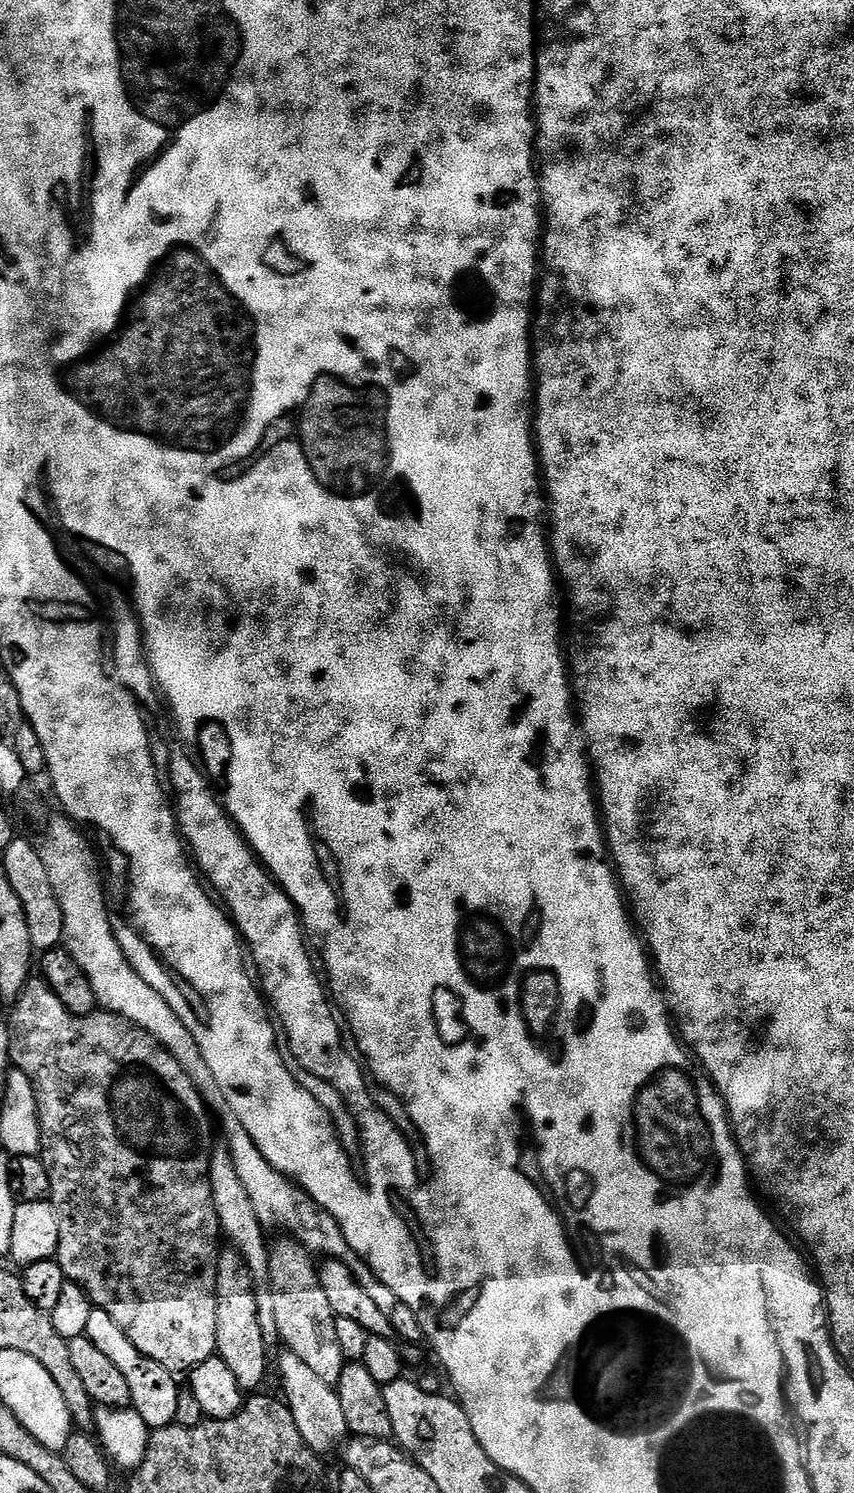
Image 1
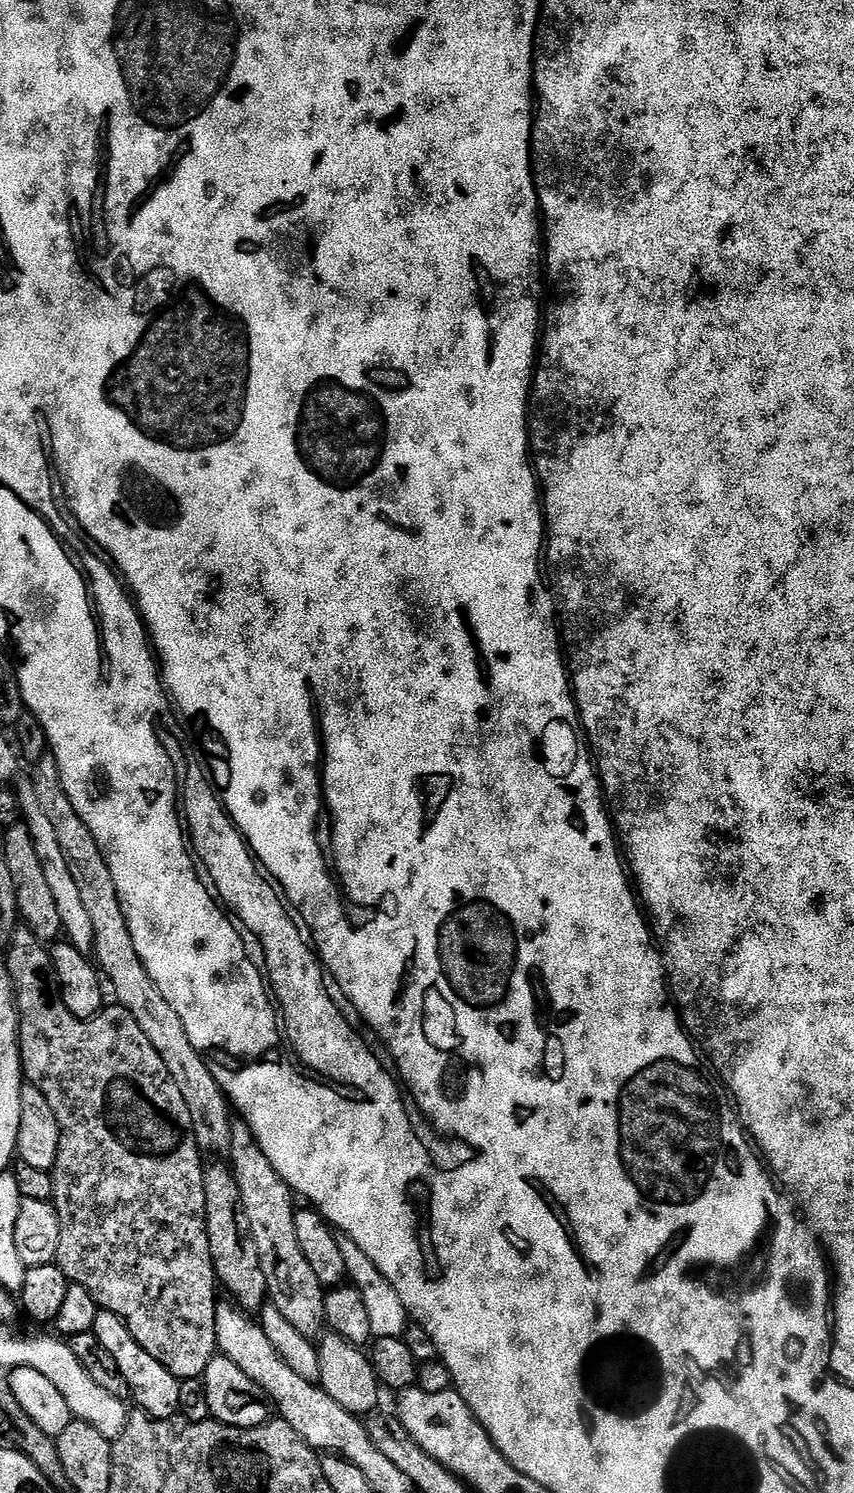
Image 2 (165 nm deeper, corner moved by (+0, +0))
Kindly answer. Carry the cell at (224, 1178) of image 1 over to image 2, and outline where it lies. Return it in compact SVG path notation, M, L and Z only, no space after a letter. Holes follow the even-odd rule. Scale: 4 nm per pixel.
M49 754L42 757L31 771L30 779L38 794L38 802L42 802L46 818L50 818L50 823L58 833L62 854L66 854L70 874L74 874L74 883L77 884L82 903L90 914L90 923L94 926L94 960L110 985L111 995L112 992L116 995L115 1003L125 1008L134 1022L142 1026L146 1038L150 1038L150 1046L154 1046L162 1062L166 1062L170 1078L174 1078L178 1090L182 1090L182 1098L186 1098L186 1110L190 1110L194 1138L201 1153L227 1153L232 1146L230 1134L234 1119L230 1101L214 1078L209 1061L198 1050L194 1050L190 1034L186 1034L186 1026L182 1026L182 1018L178 1018L174 1006L170 1006L170 1002L162 998L162 990L158 990L150 974L146 974L146 966L142 966L138 950L134 950L134 940L130 938L130 930L118 902L118 890L114 890L114 878L110 878L110 866L106 866L106 858L98 842L94 842L94 834L86 830L86 822L82 822L82 818L78 818L74 810L62 784L58 762Z

